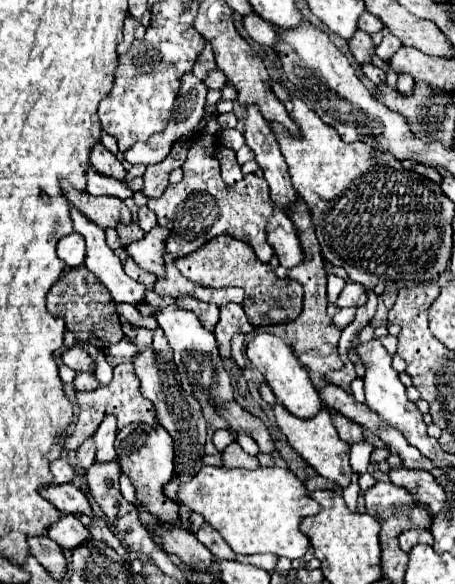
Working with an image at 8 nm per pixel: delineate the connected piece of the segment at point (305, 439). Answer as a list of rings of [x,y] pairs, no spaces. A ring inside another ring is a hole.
[[[274,403],[272,411],[274,411],[274,417],[276,417],[278,429],[286,435],[290,445],[310,463],[310,467],[316,473],[324,475],[326,479],[336,481],[340,487],[346,487],[350,483],[350,475],[352,475],[352,469],[350,469],[350,463],[348,463],[350,447],[348,447],[348,443],[344,443],[338,437],[336,427],[332,423],[332,415],[330,415],[330,411],[326,407],[322,407],[312,419],[302,419],[302,417],[292,415],[282,403]]]

